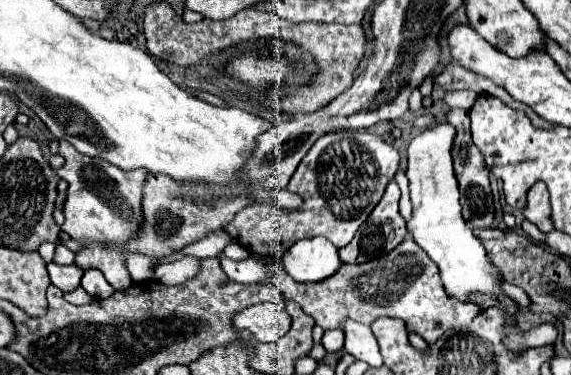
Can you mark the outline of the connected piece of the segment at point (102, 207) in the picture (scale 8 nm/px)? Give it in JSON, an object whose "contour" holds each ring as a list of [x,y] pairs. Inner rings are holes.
{"contour":[[[59,141],[59,155],[65,159],[65,165],[57,169],[57,175],[69,183],[67,201],[65,201],[65,223],[61,229],[73,239],[95,239],[95,241],[127,241],[141,223],[141,189],[147,173],[135,171],[125,173],[115,165],[85,157],[69,141]]]}

